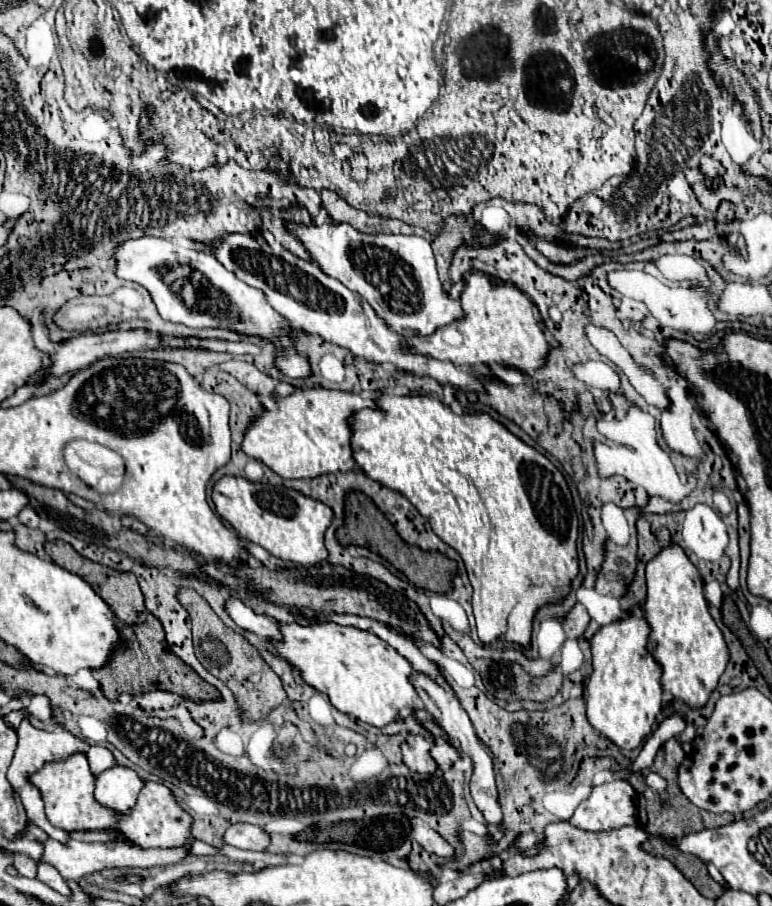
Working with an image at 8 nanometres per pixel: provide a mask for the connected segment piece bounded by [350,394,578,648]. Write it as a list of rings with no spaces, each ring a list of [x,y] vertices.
[[[378,394],[376,398],[378,410],[360,410],[350,418],[352,424],[352,446],[354,446],[354,458],[358,462],[358,468],[374,478],[376,482],[382,482],[384,486],[398,490],[402,496],[406,496],[414,508],[428,518],[434,534],[444,540],[448,546],[452,546],[464,560],[468,580],[474,588],[472,594],[472,608],[476,616],[476,626],[478,626],[478,638],[482,644],[492,644],[496,640],[506,640],[522,648],[530,648],[530,636],[532,636],[532,622],[536,612],[546,606],[546,604],[556,604],[562,598],[570,594],[572,580],[578,574],[578,550],[576,550],[576,540],[578,540],[578,516],[572,504],[572,494],[566,486],[566,480],[562,472],[538,450],[532,446],[524,444],[518,440],[512,432],[508,432],[500,422],[490,418],[488,414],[454,414],[444,402],[440,402],[434,396],[390,396],[390,394]]]

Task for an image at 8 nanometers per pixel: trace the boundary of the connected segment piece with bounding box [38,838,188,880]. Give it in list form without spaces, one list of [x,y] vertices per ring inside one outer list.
[[[48,838],[46,842],[42,842],[44,852],[38,860],[38,864],[50,864],[54,866],[60,876],[64,880],[80,880],[84,874],[92,874],[92,872],[100,872],[104,868],[150,868],[150,866],[166,866],[166,864],[174,864],[180,862],[184,856],[188,856],[188,844],[182,848],[152,848],[152,850],[144,850],[138,848],[132,842],[78,842],[78,840],[68,840],[66,844],[56,842],[52,838]]]

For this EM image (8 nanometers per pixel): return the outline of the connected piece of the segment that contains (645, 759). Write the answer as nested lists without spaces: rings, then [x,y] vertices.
[[[674,714],[674,716],[666,718],[666,720],[658,726],[658,730],[656,730],[656,732],[646,740],[646,744],[642,746],[642,752],[640,752],[640,756],[636,758],[636,762],[634,762],[634,766],[632,766],[634,772],[640,772],[640,770],[648,768],[648,766],[654,762],[654,756],[656,756],[658,748],[660,748],[666,740],[678,736],[684,728],[686,728],[686,722],[684,722],[682,716]]]

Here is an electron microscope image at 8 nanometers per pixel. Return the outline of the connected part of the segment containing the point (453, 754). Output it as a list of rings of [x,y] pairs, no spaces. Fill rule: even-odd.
[[[435,743],[430,750],[430,755],[436,760],[436,763],[442,770],[448,770],[460,757],[456,748],[452,748],[452,745],[449,743]]]

